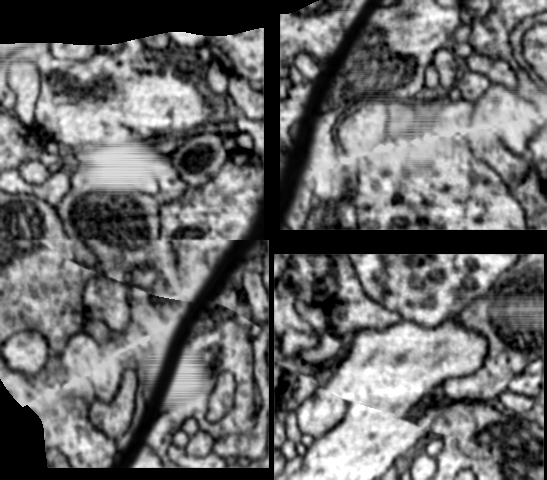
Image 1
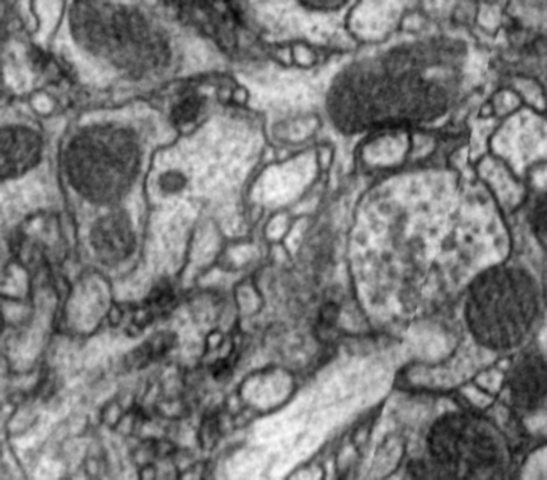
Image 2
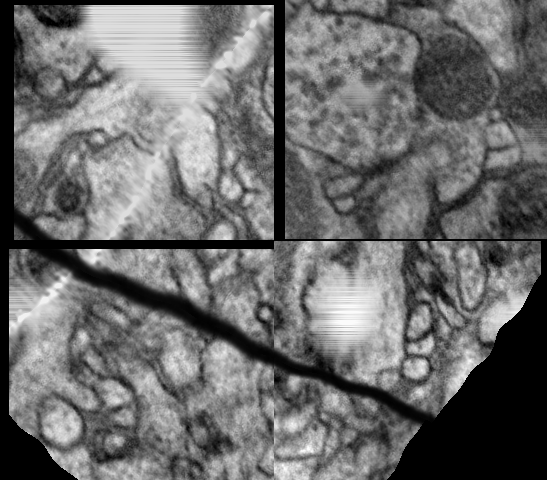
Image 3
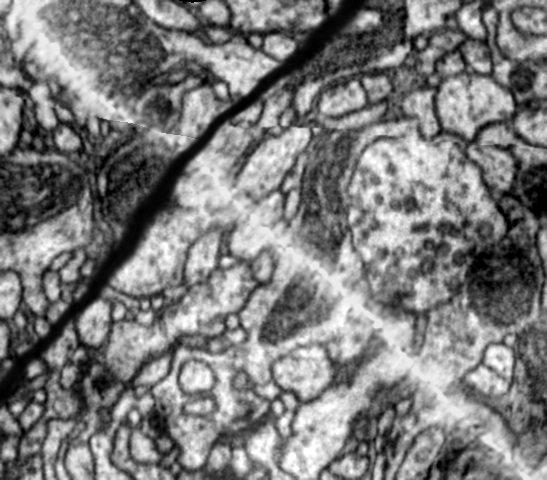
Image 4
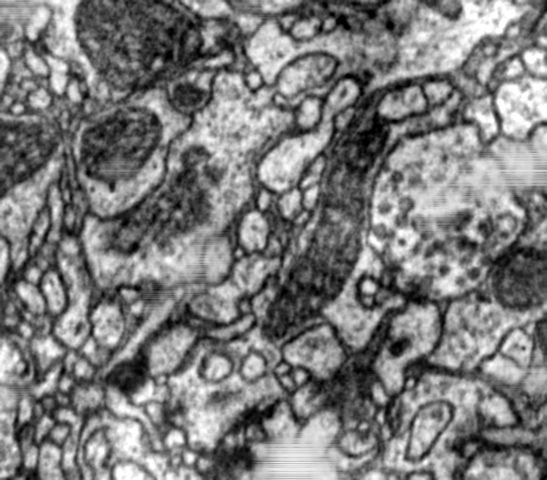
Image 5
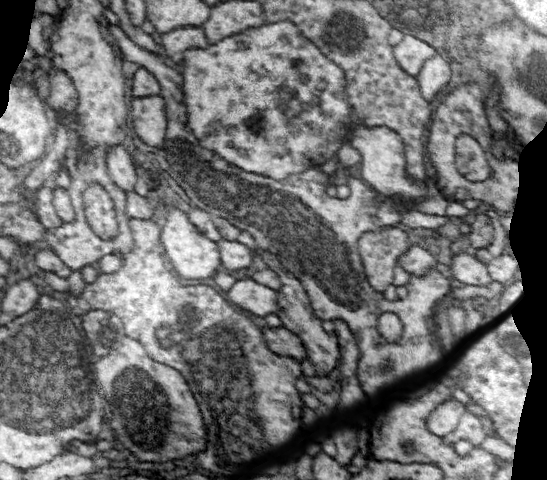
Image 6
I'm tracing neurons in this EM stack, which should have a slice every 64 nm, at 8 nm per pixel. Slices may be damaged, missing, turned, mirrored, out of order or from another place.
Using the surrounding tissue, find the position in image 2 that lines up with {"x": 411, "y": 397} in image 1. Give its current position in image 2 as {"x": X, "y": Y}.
{"x": 373, "y": 404}

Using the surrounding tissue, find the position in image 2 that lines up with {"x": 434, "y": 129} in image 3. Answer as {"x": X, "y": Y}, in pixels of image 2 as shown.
{"x": 451, "y": 325}

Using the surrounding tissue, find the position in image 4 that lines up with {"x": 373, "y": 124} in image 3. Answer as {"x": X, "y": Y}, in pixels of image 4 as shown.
{"x": 416, "y": 263}

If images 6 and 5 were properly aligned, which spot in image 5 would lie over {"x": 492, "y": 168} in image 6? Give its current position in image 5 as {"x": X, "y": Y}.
{"x": 428, "y": 438}

